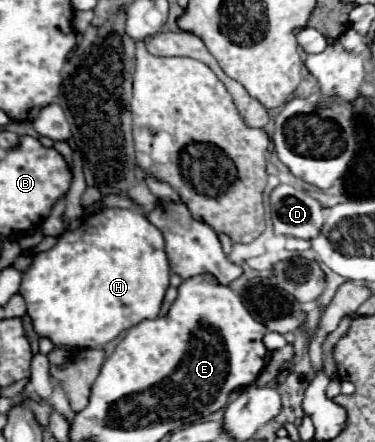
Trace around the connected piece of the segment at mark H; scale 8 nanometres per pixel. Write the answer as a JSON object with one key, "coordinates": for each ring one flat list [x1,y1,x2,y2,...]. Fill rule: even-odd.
{"coordinates":[[113,207,91,215,79,229,61,233,55,247,37,253,29,271,23,273,19,293,27,303,27,315,33,321,35,333,51,339,55,347,75,351,79,347,103,347,135,323,157,319,169,277,171,271,163,251,161,231,141,211]]}

